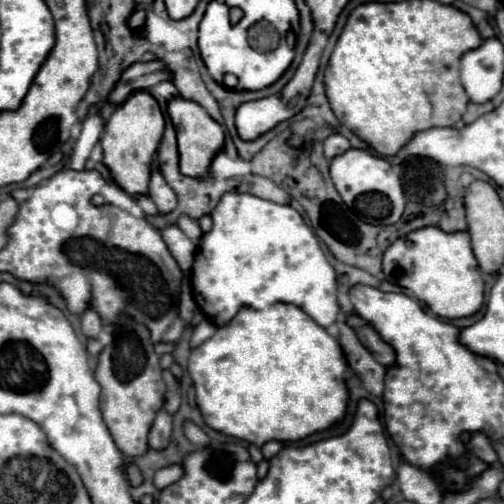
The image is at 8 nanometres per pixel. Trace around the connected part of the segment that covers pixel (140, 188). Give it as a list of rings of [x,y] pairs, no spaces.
[[[134,91],[122,105],[114,109],[100,139],[104,149],[104,165],[112,171],[114,181],[126,193],[146,193],[152,171],[152,155],[164,133],[164,115],[158,101],[148,91]]]

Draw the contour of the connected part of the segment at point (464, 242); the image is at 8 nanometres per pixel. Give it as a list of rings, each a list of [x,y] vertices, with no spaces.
[[[426,225],[396,239],[384,253],[384,277],[424,301],[428,309],[444,319],[474,315],[484,301],[484,281],[476,269],[476,257],[468,233],[446,233],[436,225]]]

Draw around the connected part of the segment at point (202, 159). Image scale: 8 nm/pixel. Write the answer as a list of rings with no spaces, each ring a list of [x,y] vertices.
[[[176,97],[168,103],[170,119],[178,133],[178,151],[180,151],[180,171],[186,177],[204,177],[212,165],[212,159],[216,153],[224,147],[224,129],[194,101],[184,101],[182,97]]]

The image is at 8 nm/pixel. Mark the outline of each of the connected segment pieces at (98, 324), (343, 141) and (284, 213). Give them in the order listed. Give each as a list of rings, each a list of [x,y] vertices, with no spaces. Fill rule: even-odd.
[[[88,309],[84,315],[82,315],[82,333],[88,337],[88,339],[98,339],[98,333],[102,331],[102,321],[98,317],[96,311]]]
[[[334,133],[324,141],[324,155],[328,161],[332,161],[336,155],[342,155],[348,149],[350,149],[350,141],[340,133]]]
[[[224,193],[210,215],[214,225],[208,233],[204,233],[198,245],[190,277],[194,301],[212,323],[222,327],[236,315],[240,307],[248,303],[250,297],[256,297],[260,293],[264,293],[268,301],[284,301],[298,305],[320,327],[328,327],[336,321],[340,313],[336,301],[336,271],[326,261],[318,237],[312,233],[312,229],[304,223],[302,215],[294,207],[278,205],[248,193]]]

